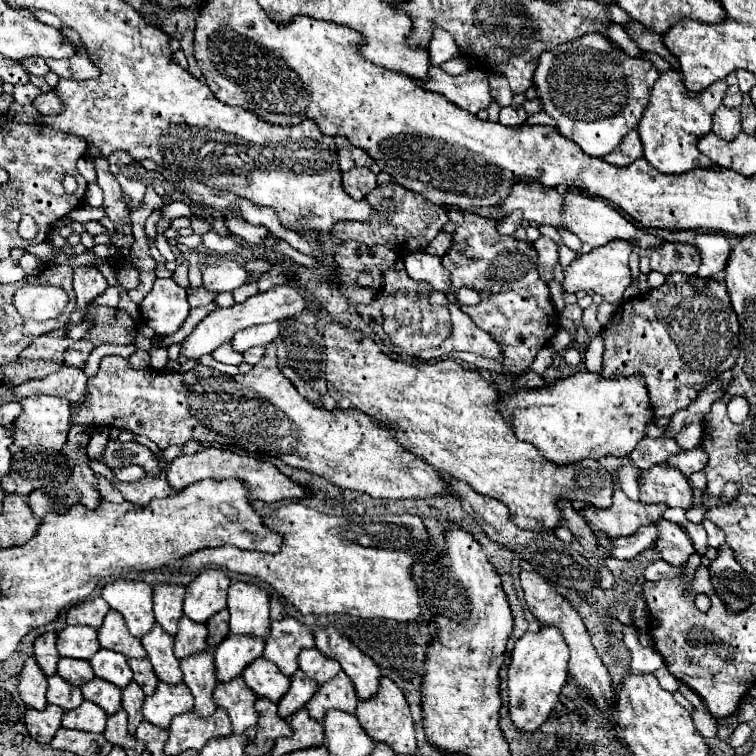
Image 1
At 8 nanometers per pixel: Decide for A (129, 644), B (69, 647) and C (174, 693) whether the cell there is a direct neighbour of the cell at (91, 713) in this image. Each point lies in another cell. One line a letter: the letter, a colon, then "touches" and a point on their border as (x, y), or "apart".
A: apart
B: apart
C: apart

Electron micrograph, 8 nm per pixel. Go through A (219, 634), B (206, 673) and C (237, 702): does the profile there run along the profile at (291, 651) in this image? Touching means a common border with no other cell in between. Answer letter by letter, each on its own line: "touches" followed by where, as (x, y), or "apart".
A: apart
B: apart
C: apart

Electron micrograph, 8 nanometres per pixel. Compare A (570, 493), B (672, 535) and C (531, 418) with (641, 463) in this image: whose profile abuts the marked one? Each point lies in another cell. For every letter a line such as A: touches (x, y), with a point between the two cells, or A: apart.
A: apart
B: apart
C: touches (637, 445)

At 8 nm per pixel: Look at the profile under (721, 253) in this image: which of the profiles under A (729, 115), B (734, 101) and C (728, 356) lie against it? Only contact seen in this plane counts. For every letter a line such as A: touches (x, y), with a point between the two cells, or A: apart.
A: apart
B: apart
C: touches (703, 277)

